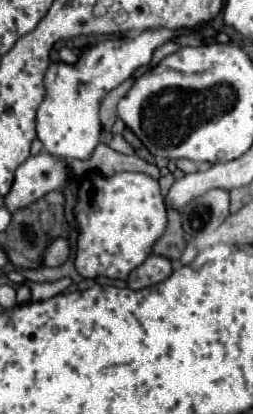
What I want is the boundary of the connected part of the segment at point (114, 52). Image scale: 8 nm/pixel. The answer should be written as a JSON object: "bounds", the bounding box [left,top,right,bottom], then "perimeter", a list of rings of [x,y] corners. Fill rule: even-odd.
{"bounds":[37,30,189,158],"perimeter":[[[145,30],[131,40],[107,40],[87,48],[79,62],[69,66],[55,62],[45,74],[47,96],[37,110],[37,138],[49,154],[65,158],[89,158],[99,144],[101,124],[99,124],[99,104],[107,92],[125,82],[139,66],[147,66],[153,58],[155,48],[171,42],[175,36],[187,34],[189,30]]]}

